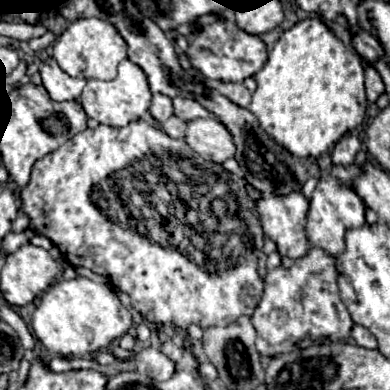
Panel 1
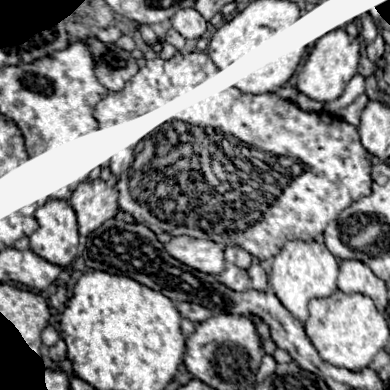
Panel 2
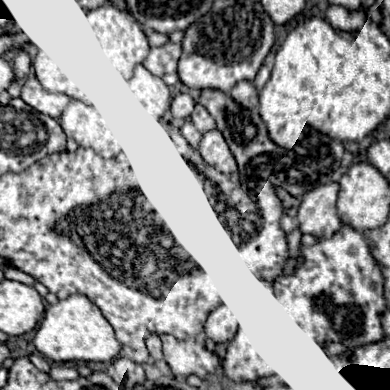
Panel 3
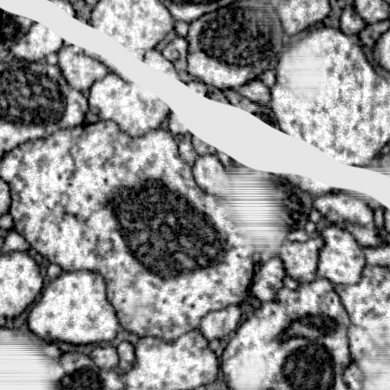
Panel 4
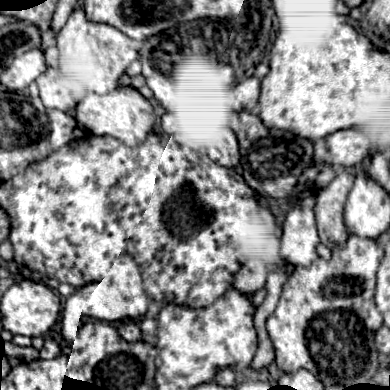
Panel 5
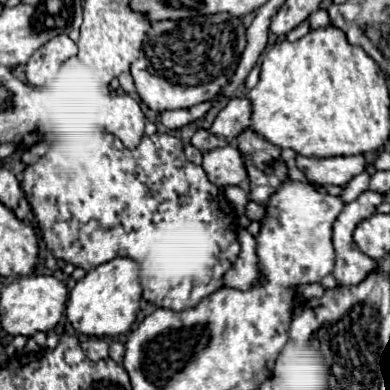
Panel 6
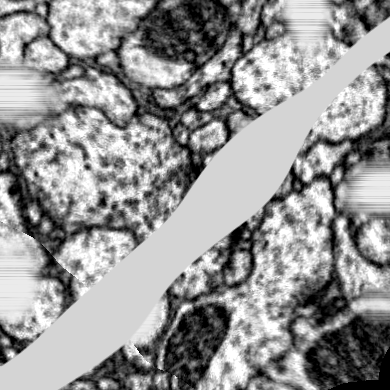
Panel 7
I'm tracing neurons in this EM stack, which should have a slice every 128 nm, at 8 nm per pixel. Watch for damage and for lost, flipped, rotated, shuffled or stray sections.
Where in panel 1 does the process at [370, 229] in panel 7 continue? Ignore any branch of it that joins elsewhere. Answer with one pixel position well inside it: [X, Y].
[332, 209]

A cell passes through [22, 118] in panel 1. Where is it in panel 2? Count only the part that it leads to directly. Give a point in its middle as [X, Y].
[379, 227]

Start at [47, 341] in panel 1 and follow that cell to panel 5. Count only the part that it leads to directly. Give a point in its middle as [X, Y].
[109, 289]

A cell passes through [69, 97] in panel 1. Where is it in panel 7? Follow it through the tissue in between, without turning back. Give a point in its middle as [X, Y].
[43, 57]

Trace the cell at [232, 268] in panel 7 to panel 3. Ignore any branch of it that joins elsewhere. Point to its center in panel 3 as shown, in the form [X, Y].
[222, 324]

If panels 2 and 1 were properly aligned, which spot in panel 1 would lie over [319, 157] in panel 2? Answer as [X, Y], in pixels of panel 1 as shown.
[59, 198]

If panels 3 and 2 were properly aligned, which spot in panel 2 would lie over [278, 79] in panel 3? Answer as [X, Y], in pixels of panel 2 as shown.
[168, 330]

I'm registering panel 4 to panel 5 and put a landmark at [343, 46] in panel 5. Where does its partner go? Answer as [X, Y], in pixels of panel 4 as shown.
[353, 73]

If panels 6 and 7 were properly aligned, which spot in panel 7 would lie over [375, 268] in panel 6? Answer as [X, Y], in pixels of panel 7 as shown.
[376, 272]

